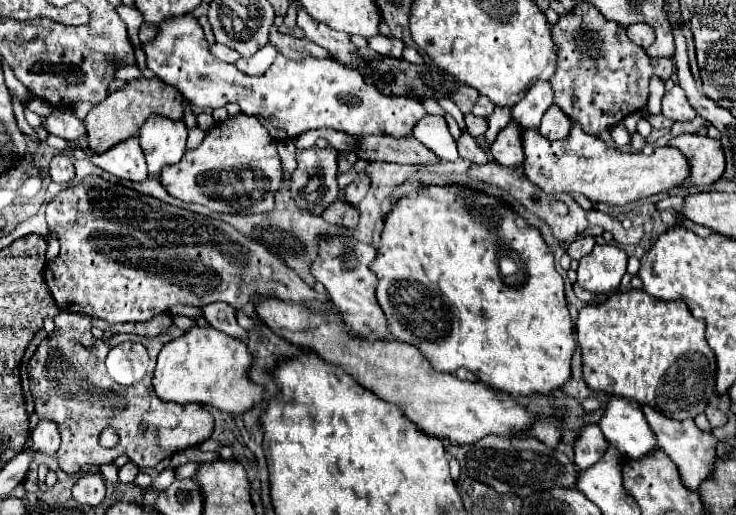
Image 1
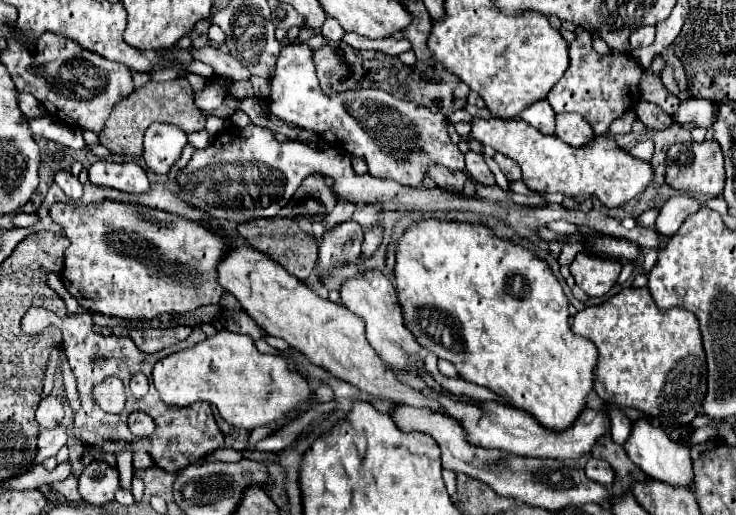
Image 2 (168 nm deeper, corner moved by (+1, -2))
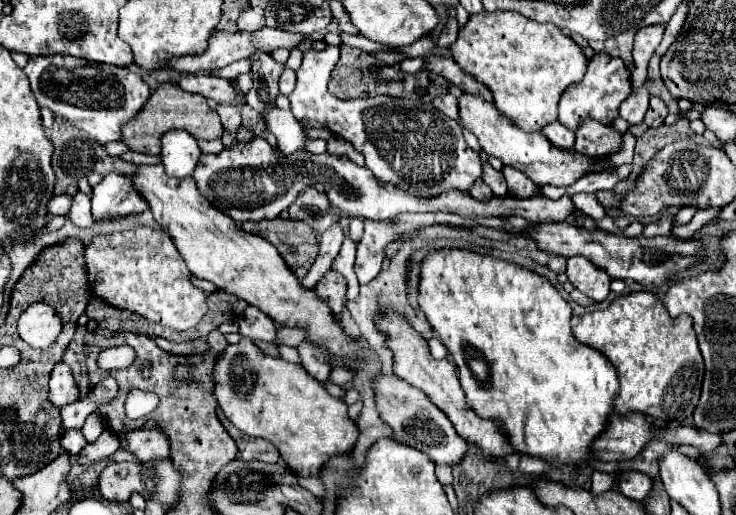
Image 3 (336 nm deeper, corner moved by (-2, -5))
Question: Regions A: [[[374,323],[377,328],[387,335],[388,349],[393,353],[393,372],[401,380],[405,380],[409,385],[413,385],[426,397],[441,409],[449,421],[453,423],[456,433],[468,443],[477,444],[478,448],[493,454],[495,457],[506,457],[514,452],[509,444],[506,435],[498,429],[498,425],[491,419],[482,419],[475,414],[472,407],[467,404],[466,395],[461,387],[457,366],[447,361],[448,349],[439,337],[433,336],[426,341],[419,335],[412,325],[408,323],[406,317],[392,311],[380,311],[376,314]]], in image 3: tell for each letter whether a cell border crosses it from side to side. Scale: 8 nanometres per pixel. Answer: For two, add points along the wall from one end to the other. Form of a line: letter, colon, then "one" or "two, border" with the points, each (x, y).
A: two, border (427, 341), (426, 345), (430, 354), (435, 359), (445, 360)

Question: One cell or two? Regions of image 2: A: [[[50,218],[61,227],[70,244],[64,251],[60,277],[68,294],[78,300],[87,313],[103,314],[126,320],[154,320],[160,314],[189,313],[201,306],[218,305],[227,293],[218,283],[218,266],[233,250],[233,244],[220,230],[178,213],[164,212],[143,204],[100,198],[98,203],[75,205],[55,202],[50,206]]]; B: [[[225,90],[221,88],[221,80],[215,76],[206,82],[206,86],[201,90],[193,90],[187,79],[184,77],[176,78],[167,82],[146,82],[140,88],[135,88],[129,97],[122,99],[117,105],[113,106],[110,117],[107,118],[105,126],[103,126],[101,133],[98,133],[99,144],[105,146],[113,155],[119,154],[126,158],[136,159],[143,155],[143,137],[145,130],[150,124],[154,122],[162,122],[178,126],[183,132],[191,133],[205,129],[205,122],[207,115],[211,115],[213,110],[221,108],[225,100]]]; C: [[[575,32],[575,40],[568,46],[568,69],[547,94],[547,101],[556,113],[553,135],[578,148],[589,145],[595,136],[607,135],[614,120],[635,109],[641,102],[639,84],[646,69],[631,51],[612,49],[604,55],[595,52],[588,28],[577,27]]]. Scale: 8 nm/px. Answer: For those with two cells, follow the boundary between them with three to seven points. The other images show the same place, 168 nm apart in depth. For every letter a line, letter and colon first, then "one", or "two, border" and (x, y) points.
A: one
B: two, border (193, 90), (192, 99), (194, 104), (206, 115)
C: two, border (556, 114), (561, 112), (578, 113), (588, 123), (595, 135)

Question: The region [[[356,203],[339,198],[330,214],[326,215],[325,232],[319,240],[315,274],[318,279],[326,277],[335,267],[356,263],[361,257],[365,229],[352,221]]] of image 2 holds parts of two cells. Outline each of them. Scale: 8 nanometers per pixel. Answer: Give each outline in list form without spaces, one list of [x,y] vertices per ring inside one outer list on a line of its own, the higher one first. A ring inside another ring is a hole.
[[[339,198],[336,205],[334,205],[333,210],[330,211],[330,214],[326,215],[324,221],[326,228],[333,229],[333,226],[336,226],[337,224],[351,221],[354,210],[356,210],[355,202],[345,201],[343,198]]]
[[[347,221],[325,229],[319,240],[315,274],[318,279],[326,277],[335,267],[356,263],[361,257],[365,229],[358,222]]]

